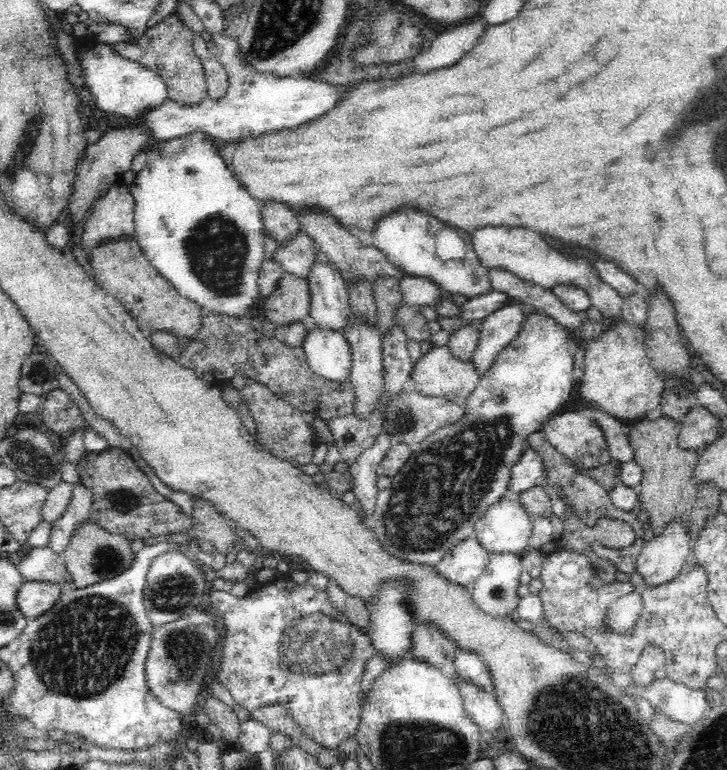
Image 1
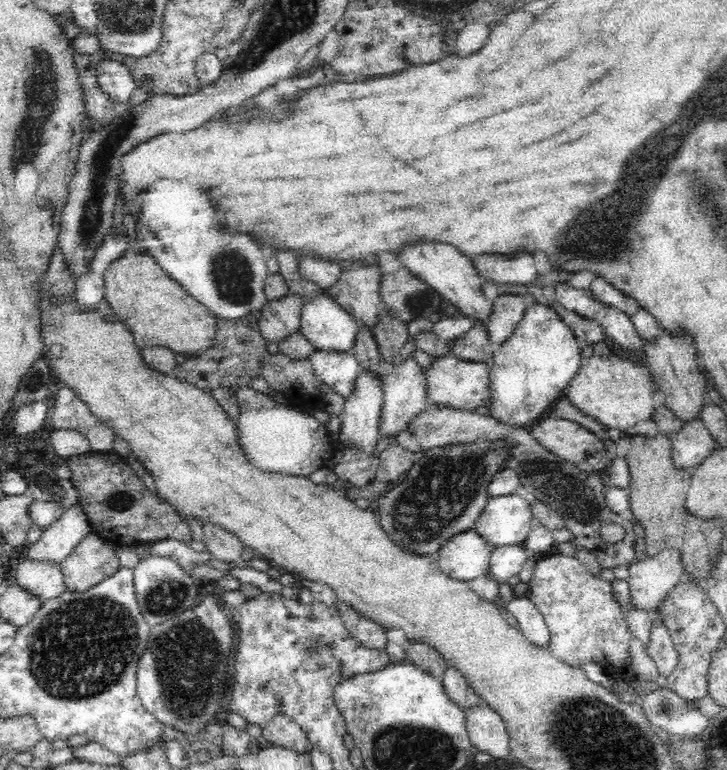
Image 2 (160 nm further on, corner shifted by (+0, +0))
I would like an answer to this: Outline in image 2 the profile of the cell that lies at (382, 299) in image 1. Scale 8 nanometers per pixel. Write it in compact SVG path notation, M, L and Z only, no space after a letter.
M382 302L382 308L378 309L378 322L373 328L382 362L390 365L400 357L400 350L410 339L408 325L409 322L395 318Z

